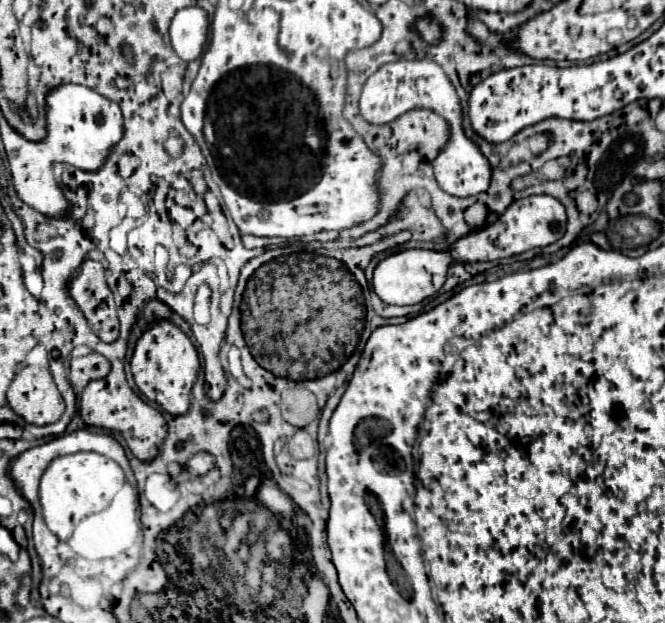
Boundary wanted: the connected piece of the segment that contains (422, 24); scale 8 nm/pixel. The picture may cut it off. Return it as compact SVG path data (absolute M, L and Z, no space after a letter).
M425 18L425 20L417 20L415 28L421 32L421 36L423 36L429 44L435 44L435 42L441 40L441 28L439 28L433 20L429 20L429 18Z

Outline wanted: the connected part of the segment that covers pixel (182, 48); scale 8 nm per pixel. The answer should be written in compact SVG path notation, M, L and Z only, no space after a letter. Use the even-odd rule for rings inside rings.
M199 6L179 10L171 22L169 34L173 50L179 54L179 58L185 62L201 58L209 34L207 12Z

